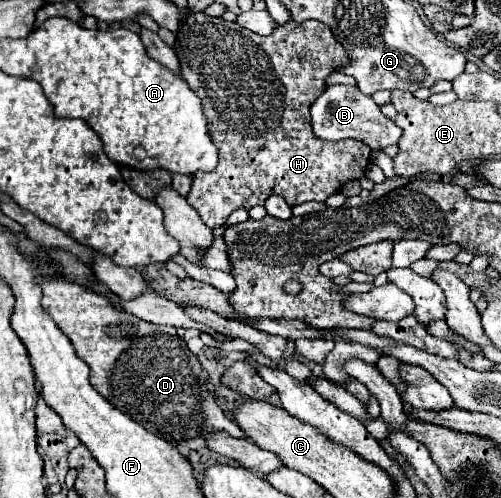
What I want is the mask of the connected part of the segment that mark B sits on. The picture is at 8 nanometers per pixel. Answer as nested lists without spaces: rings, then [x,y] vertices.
[[[328,86],[326,92],[320,94],[312,104],[310,115],[314,134],[324,140],[358,138],[366,142],[372,150],[382,150],[390,144],[396,144],[402,136],[402,128],[398,128],[390,118],[386,118],[374,104],[374,100],[362,94],[356,86]]]

